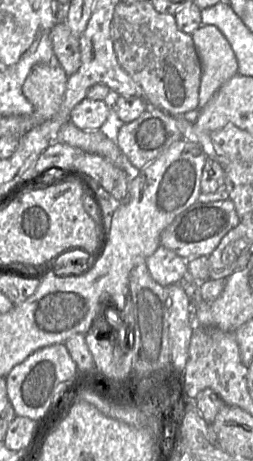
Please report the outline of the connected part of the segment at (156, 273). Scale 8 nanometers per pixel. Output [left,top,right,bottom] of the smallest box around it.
[146,245,187,287]

